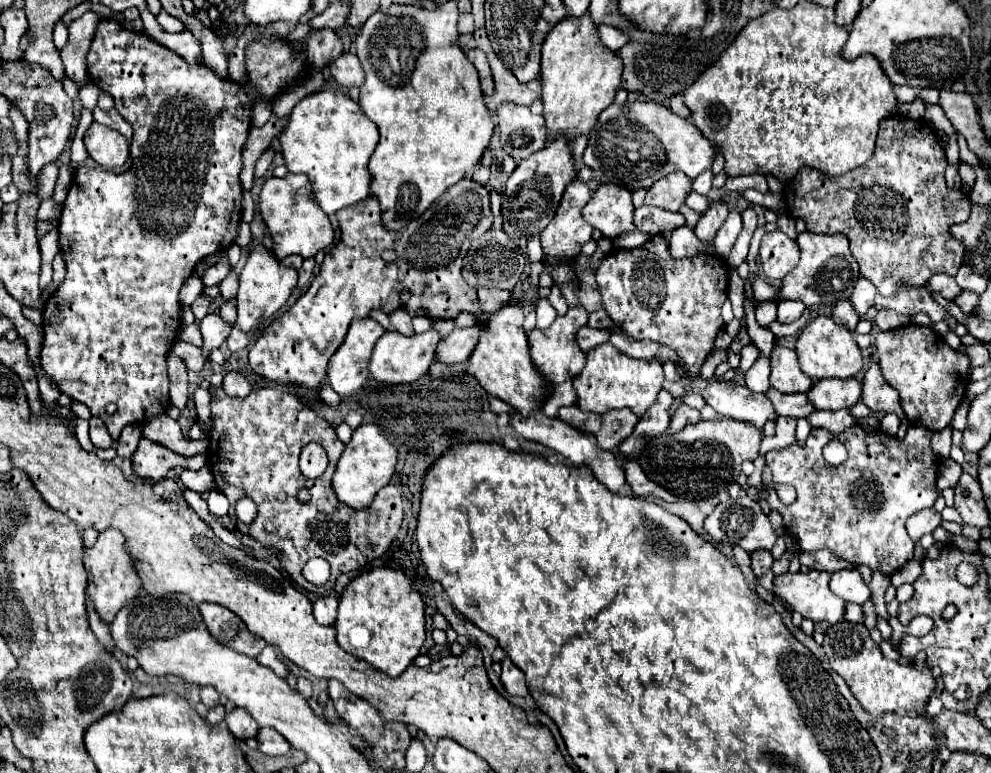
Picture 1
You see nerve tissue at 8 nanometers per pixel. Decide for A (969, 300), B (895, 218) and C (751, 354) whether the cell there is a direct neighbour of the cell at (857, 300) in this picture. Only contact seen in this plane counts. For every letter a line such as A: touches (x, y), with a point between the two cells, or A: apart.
A: apart
B: touches (871, 282)
C: apart

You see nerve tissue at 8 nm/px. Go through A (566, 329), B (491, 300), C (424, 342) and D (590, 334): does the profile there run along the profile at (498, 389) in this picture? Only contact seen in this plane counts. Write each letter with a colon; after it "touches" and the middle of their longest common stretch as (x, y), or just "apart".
A: touches (536, 364)
B: touches (497, 310)
C: apart
D: apart

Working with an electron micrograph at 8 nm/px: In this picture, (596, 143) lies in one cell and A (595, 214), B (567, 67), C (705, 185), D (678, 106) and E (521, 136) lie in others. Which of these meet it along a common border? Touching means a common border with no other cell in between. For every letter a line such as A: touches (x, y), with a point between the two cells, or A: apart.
A: touches (618, 182)
B: touches (597, 118)
C: touches (701, 173)
D: touches (677, 114)
E: apart

